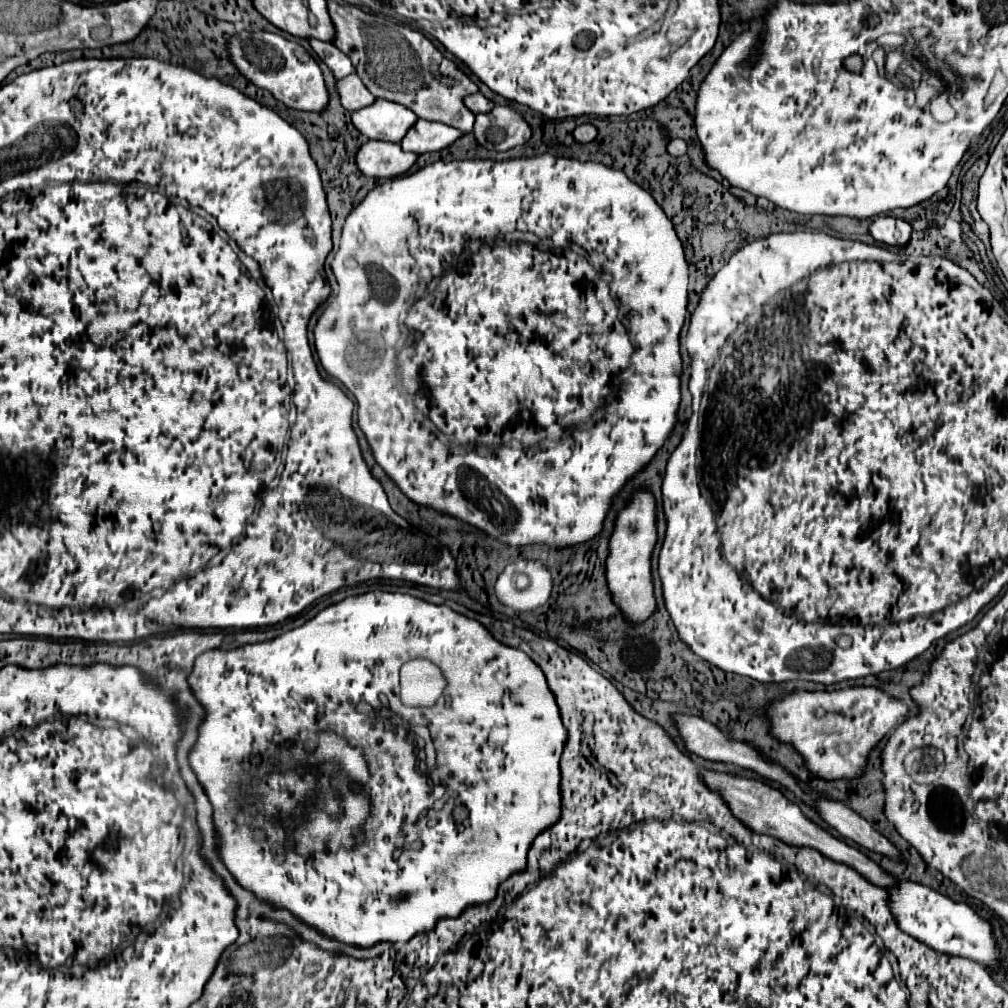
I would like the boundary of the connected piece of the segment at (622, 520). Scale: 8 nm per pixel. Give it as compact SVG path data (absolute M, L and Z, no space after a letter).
M648 490L636 492L630 504L618 514L616 530L610 540L610 554L606 560L608 586L618 608L632 624L646 620L654 608L656 600L652 594L652 576L650 576L650 554L656 544L656 504Z

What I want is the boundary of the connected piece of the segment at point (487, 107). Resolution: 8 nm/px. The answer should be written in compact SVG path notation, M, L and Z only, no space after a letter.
M482 94L466 96L466 98L464 98L464 104L466 104L466 108L468 108L470 112L474 112L474 114L478 114L478 112L490 112L490 110L494 108L494 104L492 104L486 96L482 96Z

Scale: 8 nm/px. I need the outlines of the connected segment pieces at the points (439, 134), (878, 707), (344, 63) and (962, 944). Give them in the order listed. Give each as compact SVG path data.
M416 120L414 126L402 138L400 146L404 152L416 152L416 154L436 152L436 150L448 148L460 136L462 136L462 132L458 132L446 124Z
M864 686L838 692L794 692L782 702L768 706L772 734L780 742L792 742L814 776L826 780L856 778L864 770L866 754L878 744L878 738L884 738L886 732L908 716L908 708L900 700L890 698L888 706L882 694L878 688Z
M308 38L308 42L314 48L316 56L332 70L332 74L334 74L336 80L340 80L342 76L354 74L354 66L352 66L350 58L346 54L342 54L334 44L322 42L322 40L316 40L316 38Z
M896 880L894 886L886 888L886 894L890 902L890 912L902 932L914 936L916 940L938 952L970 958L988 966L990 970L1000 968L1000 952L996 950L992 926L984 918L980 918L968 904L954 902L948 896L934 892L932 888L910 880Z

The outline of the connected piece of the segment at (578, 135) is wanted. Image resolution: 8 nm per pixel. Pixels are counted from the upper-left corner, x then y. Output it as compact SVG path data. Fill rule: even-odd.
M582 124L582 126L576 126L572 134L574 134L574 138L576 138L578 142L586 144L586 142L594 140L594 136L596 136L596 128L594 128L592 124Z

